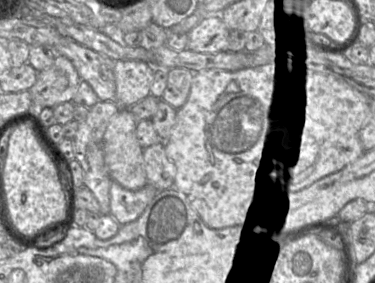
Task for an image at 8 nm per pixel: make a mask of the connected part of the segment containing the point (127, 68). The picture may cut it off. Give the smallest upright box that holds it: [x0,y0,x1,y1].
[114,60,155,108]

